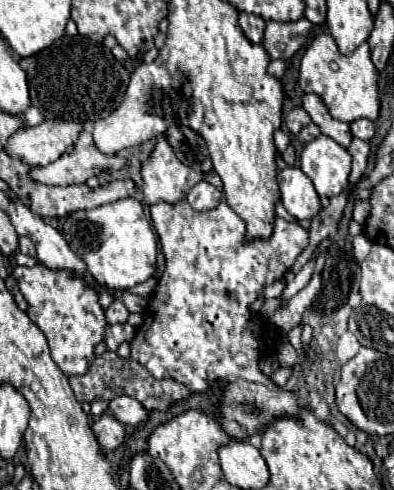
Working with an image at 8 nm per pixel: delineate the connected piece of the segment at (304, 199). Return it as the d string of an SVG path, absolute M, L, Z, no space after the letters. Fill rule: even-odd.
M286 167L278 173L280 199L286 211L296 219L312 219L322 209L318 193L300 167Z

